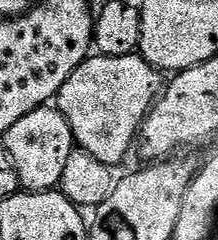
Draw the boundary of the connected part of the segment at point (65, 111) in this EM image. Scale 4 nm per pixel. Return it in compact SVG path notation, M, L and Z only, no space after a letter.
M95 54L84 60L81 66L77 66L77 70L73 70L73 74L69 74L57 97L59 113L63 115L65 122L69 122L69 130L76 145L93 158L97 158L97 162L118 166L130 154L131 148L133 152L143 126L143 119L151 113L151 107L161 95L159 76L161 77L160 69L154 68L138 54L121 58Z

